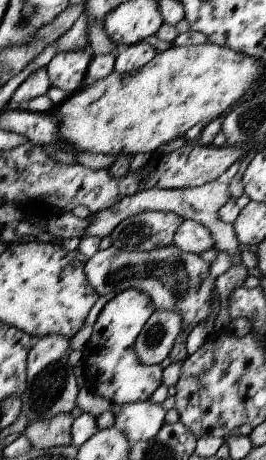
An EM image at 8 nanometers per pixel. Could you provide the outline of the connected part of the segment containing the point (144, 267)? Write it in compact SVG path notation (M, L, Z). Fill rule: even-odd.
M175 244L169 246L161 246L161 248L155 248L151 252L135 251L127 252L127 250L117 250L111 246L105 250L98 250L91 258L88 258L88 263L85 266L85 278L88 278L89 284L93 287L93 290L97 291L97 294L107 295L109 293L121 293L129 288L137 288L141 292L147 292L149 298L153 298L153 304L157 306L156 310L177 310L183 318L183 326L181 326L181 332L171 348L171 352L168 355L173 362L184 362L188 358L186 350L186 341L190 332L197 326L209 320L211 312L213 312L213 306L211 306L211 300L213 300L213 294L215 294L216 281L211 278L211 266L201 258L201 256L179 250Z

